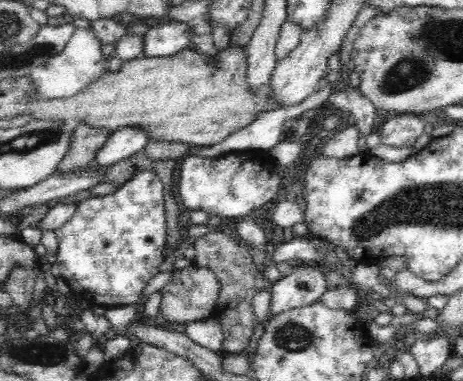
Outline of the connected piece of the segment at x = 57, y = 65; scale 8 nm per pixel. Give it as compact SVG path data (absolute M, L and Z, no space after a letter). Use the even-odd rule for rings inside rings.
M78 23L78 28L73 32L72 39L68 41L68 45L64 47L64 51L60 51L58 55L52 55L45 59L36 60L28 69L30 78L32 78L33 99L48 98L67 98L76 95L82 91L84 87L91 84L103 74L106 70L102 62L106 60L100 52L98 36L91 31L91 28L85 27L82 23Z

